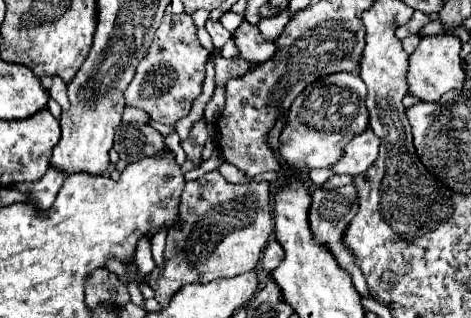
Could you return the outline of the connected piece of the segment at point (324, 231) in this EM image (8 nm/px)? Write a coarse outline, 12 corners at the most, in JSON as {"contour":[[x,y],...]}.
{"contour":[[353,184],[313,190],[309,226],[313,242],[327,246],[369,298],[361,270],[341,242],[357,214]]}

